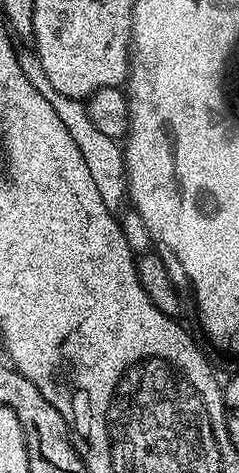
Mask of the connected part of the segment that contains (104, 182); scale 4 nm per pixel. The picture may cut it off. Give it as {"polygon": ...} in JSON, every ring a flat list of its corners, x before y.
{"polygon":[[25,57,22,65,30,84,34,84,34,88,38,88,38,92,42,92,46,100,50,100,54,112,58,112,58,120,62,120,62,124,66,124,66,132,74,136,74,144,78,144,78,152,82,152,82,160,86,160,86,168,90,168,90,176,94,176,94,184,98,184,98,192,102,192,102,200,106,200,109,210,119,211,118,208,123,202,125,205,128,192,128,180,124,173,124,151,121,143,115,138,105,136,103,132,98,132,98,128,90,124,88,111,83,101,67,98,54,92,54,88,50,88,50,80,46,80,46,72,42,72,37,58]]}

